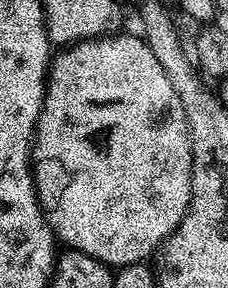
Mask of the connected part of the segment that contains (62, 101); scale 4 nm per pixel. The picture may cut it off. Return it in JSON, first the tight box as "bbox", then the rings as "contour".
{"bbox":[29,31,191,267],"contour":[[[126,31],[114,33],[90,37],[88,41],[76,41],[74,45],[68,45],[54,54],[49,66],[47,94],[43,97],[33,144],[29,150],[33,162],[35,194],[39,196],[39,205],[43,209],[43,217],[51,232],[62,244],[64,241],[67,249],[81,251],[108,267],[146,262],[178,227],[181,219],[187,214],[187,208],[191,206],[191,140],[185,107],[181,103],[179,93],[173,91],[173,83],[169,83],[167,73],[161,67],[161,63],[157,63],[157,55],[153,55],[142,36]]]}

